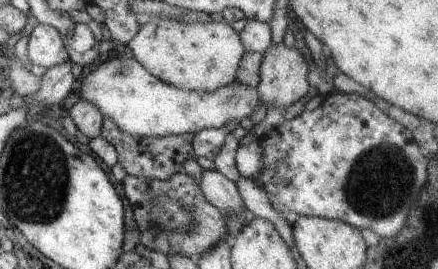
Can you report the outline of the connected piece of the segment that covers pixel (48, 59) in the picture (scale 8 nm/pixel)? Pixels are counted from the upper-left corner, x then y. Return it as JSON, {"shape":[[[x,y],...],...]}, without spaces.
{"shape":[[[38,24],[31,31],[27,53],[33,64],[42,65],[46,68],[69,60],[69,54],[60,31],[45,24]]]}

